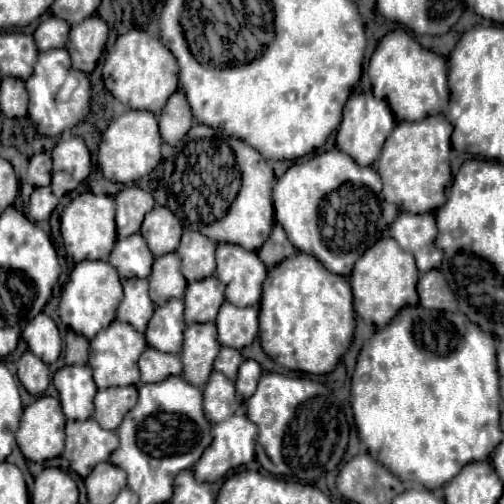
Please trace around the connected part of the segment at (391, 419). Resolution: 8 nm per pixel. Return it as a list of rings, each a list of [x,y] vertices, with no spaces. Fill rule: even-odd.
[[[405,307],[405,311],[401,311],[401,315],[397,315],[397,319],[393,319],[393,323],[389,323],[385,329],[377,331],[363,345],[363,349],[357,357],[357,367],[355,367],[351,385],[353,385],[351,387],[353,415],[355,415],[359,437],[367,445],[369,453],[379,463],[385,463],[385,467],[389,467],[389,471],[393,471],[403,481],[419,483],[427,489],[443,487],[445,483],[449,483],[449,479],[453,479],[453,475],[457,475],[457,471],[461,471],[461,467],[465,467],[465,463],[487,459],[489,453],[503,439],[503,431],[499,427],[501,395],[499,395],[499,373],[497,373],[497,357],[495,357],[495,337],[481,331],[463,313],[445,313],[445,311],[431,311],[431,309],[423,309],[423,307]]]

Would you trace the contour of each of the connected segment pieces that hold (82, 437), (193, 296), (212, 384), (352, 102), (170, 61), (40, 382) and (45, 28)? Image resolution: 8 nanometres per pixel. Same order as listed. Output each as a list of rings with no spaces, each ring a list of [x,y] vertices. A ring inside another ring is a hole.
[[[95,419],[67,421],[65,431],[67,439],[63,457],[81,477],[87,477],[97,463],[107,461],[117,449],[117,433],[101,429]]]
[[[217,277],[203,279],[201,283],[189,283],[185,291],[185,323],[209,323],[215,321],[223,297],[225,285]]]
[[[213,371],[209,383],[203,389],[203,409],[209,423],[221,423],[229,419],[239,405],[241,403],[235,397],[235,383],[219,371]]]
[[[369,93],[351,95],[345,103],[343,121],[341,121],[341,127],[337,133],[337,147],[341,151],[345,151],[347,155],[351,155],[359,167],[369,167],[379,157],[381,147],[383,147],[387,135],[393,131],[393,127],[395,127],[395,117],[389,111],[389,103],[379,101]]]
[[[133,29],[117,37],[115,49],[107,55],[103,65],[103,81],[113,97],[131,109],[161,113],[169,95],[177,89],[179,83],[177,61],[173,59],[173,53],[159,43],[159,39],[149,37],[145,31]]]
[[[25,351],[17,361],[17,375],[31,395],[45,393],[49,385],[49,367],[41,359],[37,359],[31,351]]]
[[[49,17],[35,29],[35,43],[39,51],[49,51],[55,47],[65,47],[69,39],[69,23],[57,17]]]

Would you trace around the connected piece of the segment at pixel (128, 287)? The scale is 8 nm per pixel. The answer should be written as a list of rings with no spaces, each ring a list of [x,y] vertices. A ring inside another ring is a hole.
[[[125,279],[123,281],[125,297],[117,307],[117,321],[129,323],[137,331],[145,331],[147,323],[155,311],[153,301],[149,299],[149,281],[147,279]]]

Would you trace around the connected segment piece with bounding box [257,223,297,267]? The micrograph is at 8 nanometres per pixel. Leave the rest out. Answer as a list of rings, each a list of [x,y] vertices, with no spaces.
[[[279,223],[273,227],[273,233],[265,241],[265,245],[257,251],[257,255],[261,257],[261,261],[267,267],[275,267],[277,263],[281,263],[283,259],[287,259],[289,255],[295,255],[295,253],[297,253],[297,249],[289,243],[289,239]]]

